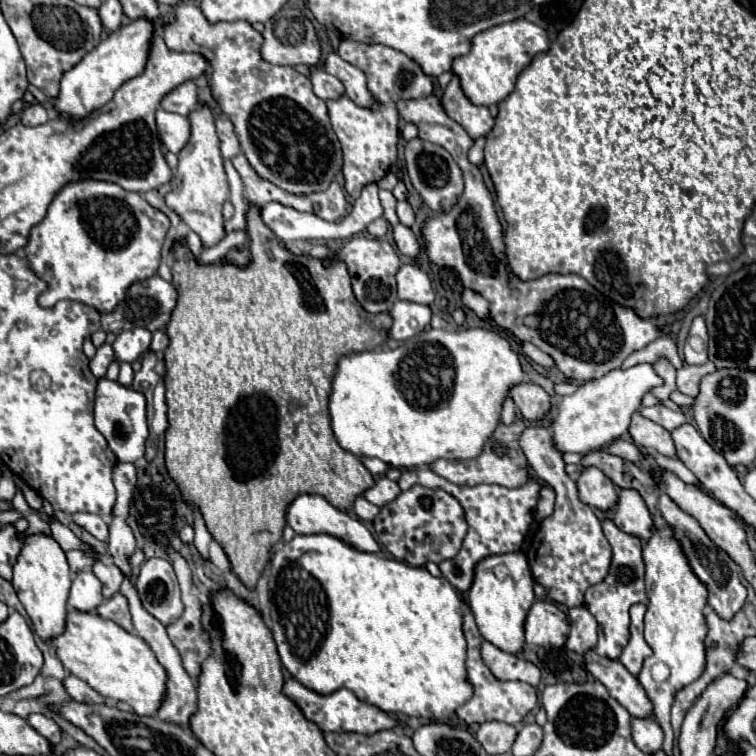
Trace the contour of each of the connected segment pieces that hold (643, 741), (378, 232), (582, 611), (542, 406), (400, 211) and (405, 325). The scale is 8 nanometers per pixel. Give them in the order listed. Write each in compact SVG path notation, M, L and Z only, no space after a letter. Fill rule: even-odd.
M649 717L649 719L631 719L631 727L633 727L633 741L641 751L653 755L661 749L663 729L659 727L659 723L653 717Z
M379 217L379 219L375 219L373 223L369 223L367 231L369 231L373 237L383 237L383 235L387 233L387 227L389 227L389 223L387 223L383 217Z
M579 605L569 609L569 621L571 621L571 631L565 647L579 655L583 655L589 649L595 649L599 627L595 617L587 611L587 607Z
M535 383L515 385L509 395L527 421L539 421L551 409L551 397L547 395L547 391L543 387L535 385Z
M407 200L397 202L396 213L399 220L404 225L412 227L412 225L415 223L416 217L414 210Z
M397 301L391 311L391 317L393 317L391 339L405 341L429 325L431 309L427 305L419 305L411 301Z

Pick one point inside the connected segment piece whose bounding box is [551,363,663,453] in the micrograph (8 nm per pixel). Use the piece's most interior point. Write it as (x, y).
(599, 411)

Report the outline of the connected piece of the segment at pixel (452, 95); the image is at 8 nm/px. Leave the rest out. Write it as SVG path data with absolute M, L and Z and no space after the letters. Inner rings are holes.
M453 75L451 83L445 87L443 93L443 107L447 109L449 117L457 121L469 135L471 139L485 137L493 129L493 117L487 107L477 107L469 103L465 93L461 91L457 75Z

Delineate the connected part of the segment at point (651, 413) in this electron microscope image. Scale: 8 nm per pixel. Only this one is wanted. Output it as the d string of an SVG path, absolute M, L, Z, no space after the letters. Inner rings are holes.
M659 405L659 407L641 407L639 413L641 413L643 417L647 417L647 419L651 419L651 421L663 425L663 427L669 429L669 431L677 429L679 425L683 425L683 423L687 421L683 413L671 411L669 407L663 407L663 405Z

